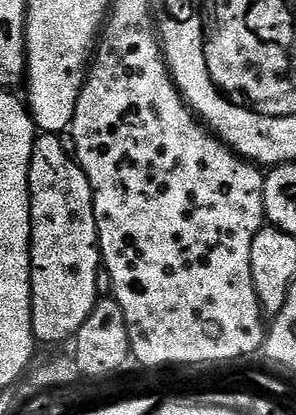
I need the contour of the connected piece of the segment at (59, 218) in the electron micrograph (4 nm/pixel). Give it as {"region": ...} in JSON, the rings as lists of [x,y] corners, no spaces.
{"region":[[[58,134],[39,135],[30,163],[32,330],[39,345],[73,341],[100,299],[100,253],[92,186],[68,148],[66,153],[62,139]]]}

